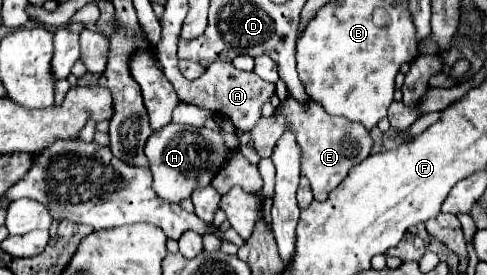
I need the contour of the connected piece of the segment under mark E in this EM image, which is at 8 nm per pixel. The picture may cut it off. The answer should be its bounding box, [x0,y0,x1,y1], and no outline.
[251,96,373,200]

